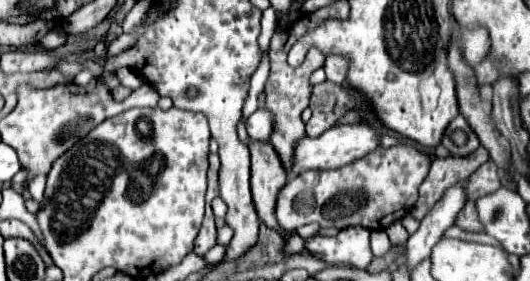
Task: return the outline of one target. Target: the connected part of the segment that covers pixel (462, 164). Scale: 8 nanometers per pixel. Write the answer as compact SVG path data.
M482 146L470 156L463 158L436 158L430 166L428 176L420 186L418 202L414 204L414 210L410 210L410 214L416 220L422 220L430 212L430 208L438 202L438 198L442 198L444 190L448 190L460 180L466 180L486 160L488 152Z

